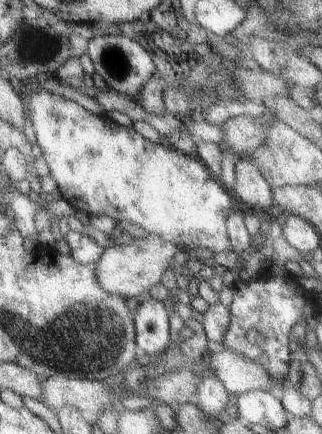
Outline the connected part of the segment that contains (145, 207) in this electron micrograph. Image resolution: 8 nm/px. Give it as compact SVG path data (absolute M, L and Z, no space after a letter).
M39 91L29 93L29 99L27 101L27 114L28 123L32 126L34 132L34 140L40 148L42 159L48 166L49 176L56 182L56 190L59 192L61 199L65 200L74 210L84 212L85 214L92 216L108 216L116 223L120 221L126 221L132 225L136 225L143 229L146 234L153 234L159 236L162 240L169 243L175 243L179 248L194 248L196 249L209 249L218 254L221 252L231 251L227 234L225 231L225 222L227 216L232 212L232 196L229 191L225 189L219 181L212 176L212 173L194 156L190 156L170 147L164 140L162 143L150 143L150 141L144 139L137 133L133 127L124 128L114 123L112 120L105 116L93 115L74 103L54 93L48 93L48 91Z

